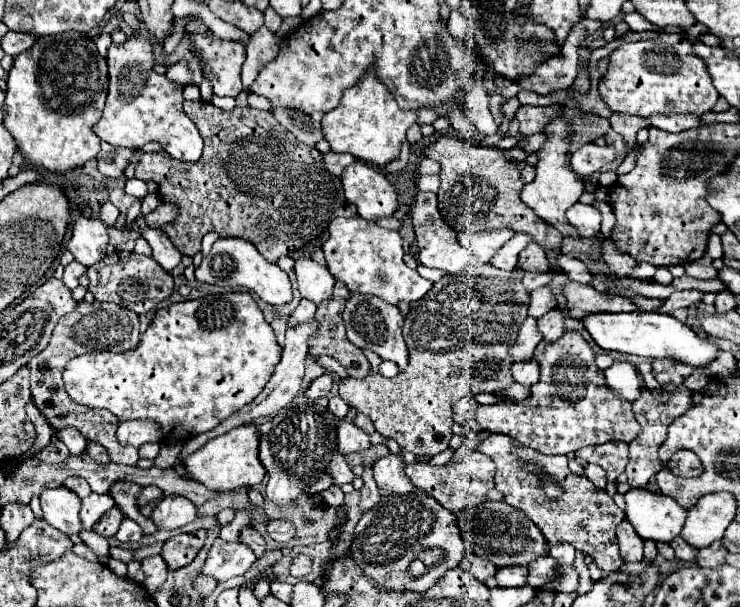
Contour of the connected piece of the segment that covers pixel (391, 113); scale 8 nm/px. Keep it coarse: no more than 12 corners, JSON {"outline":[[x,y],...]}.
{"outline":[[370,69],[322,117],[330,151],[384,167],[416,111]]}

